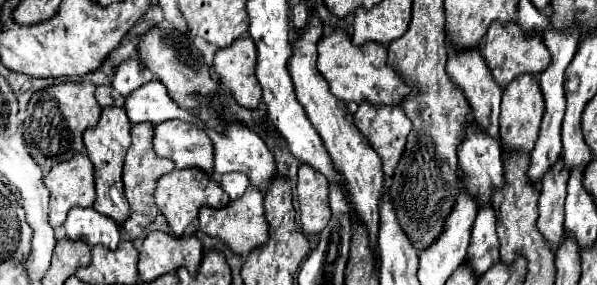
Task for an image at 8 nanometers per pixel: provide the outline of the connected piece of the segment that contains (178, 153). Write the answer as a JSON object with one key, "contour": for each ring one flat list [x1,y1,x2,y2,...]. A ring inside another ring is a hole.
{"contour":[[165,120,153,130,153,148,159,158,169,158,175,162,175,168,201,168,207,174,213,174,213,146,201,128,181,120]]}

